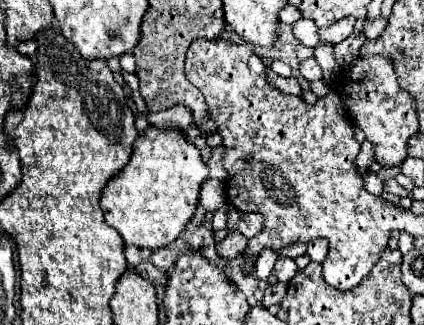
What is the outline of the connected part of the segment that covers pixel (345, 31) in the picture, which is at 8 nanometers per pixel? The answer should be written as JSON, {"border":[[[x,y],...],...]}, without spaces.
{"border":[[[344,17],[344,19],[332,23],[330,27],[320,27],[318,29],[320,43],[332,43],[332,45],[336,45],[336,43],[344,41],[348,35],[352,35],[354,23],[356,23],[354,17]]]}

